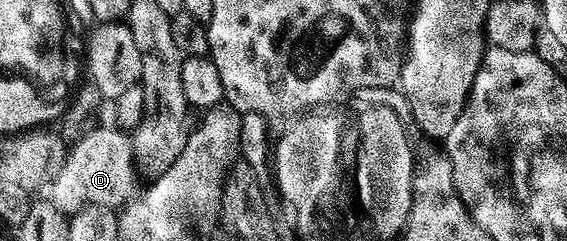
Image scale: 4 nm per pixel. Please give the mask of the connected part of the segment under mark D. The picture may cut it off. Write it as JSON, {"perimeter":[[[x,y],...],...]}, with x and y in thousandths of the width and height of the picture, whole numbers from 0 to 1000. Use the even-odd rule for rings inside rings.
{"perimeter":[[[175,531],[122,610],[113,680],[85,776],[85,830],[113,892],[141,880],[150,855],[220,859],[231,834],[240,693],[233,668],[233,589],[206,531]]]}

